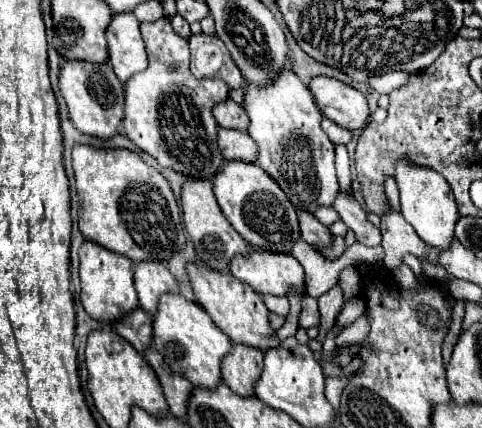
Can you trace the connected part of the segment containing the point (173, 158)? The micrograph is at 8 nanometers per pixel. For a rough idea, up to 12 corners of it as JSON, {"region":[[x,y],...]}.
{"region":[[168,18],[140,24],[148,68],[126,82],[124,132],[162,168],[224,164],[212,108]]}

